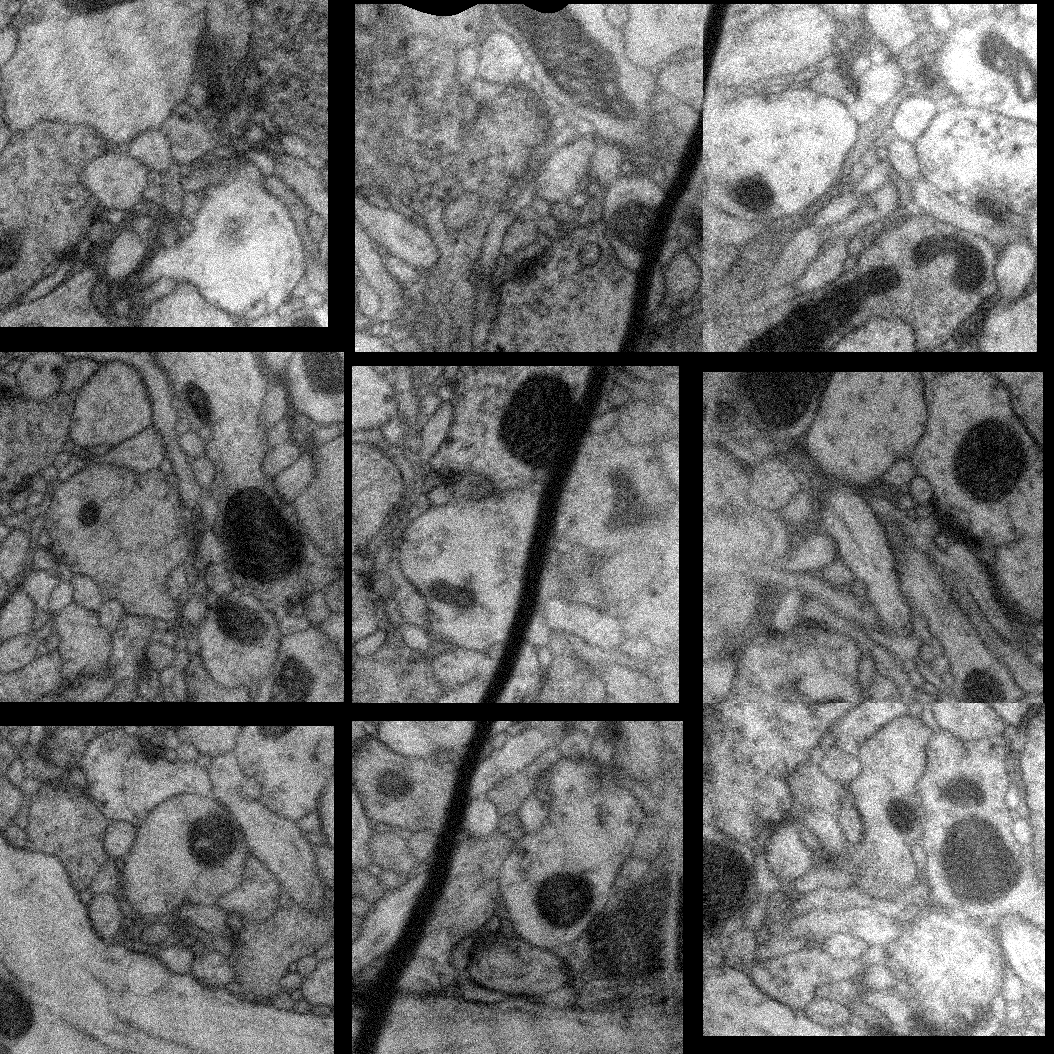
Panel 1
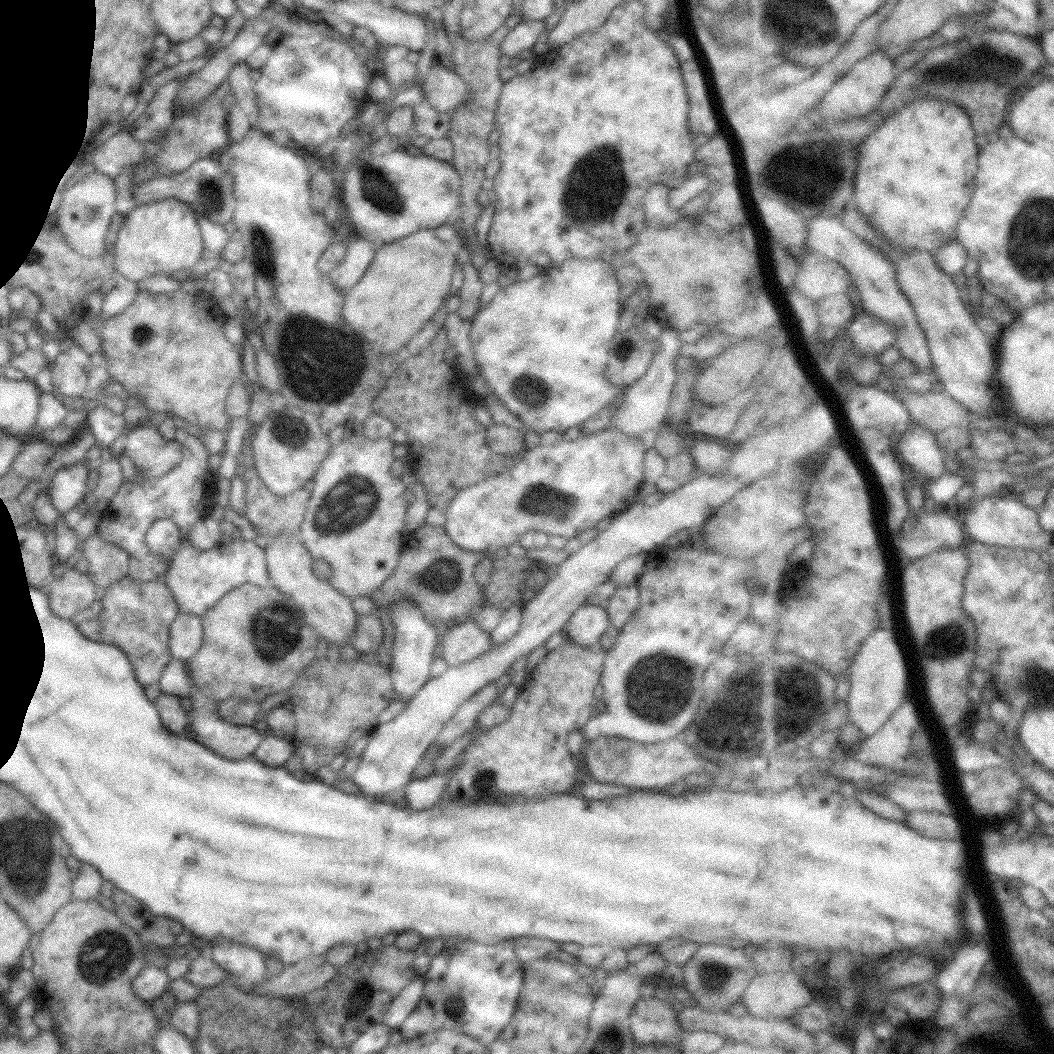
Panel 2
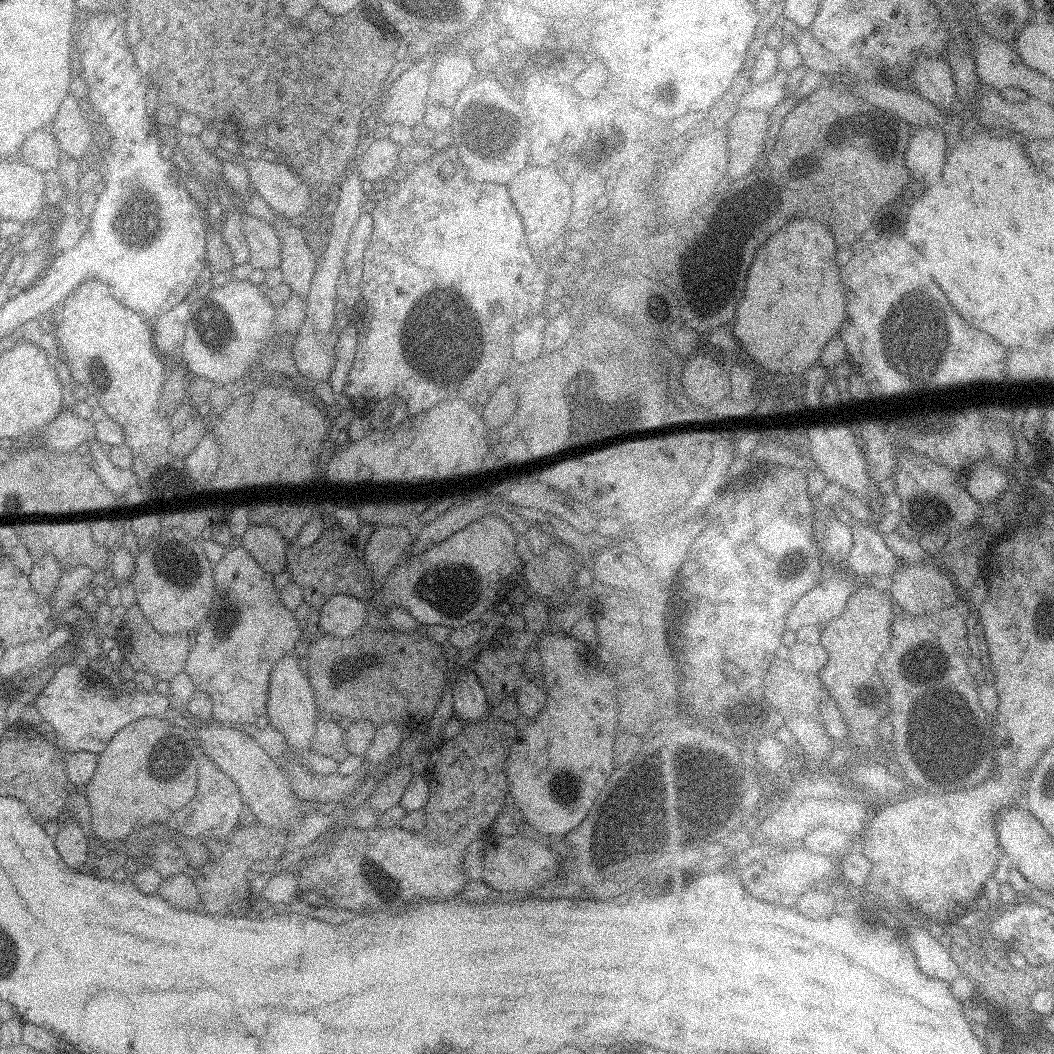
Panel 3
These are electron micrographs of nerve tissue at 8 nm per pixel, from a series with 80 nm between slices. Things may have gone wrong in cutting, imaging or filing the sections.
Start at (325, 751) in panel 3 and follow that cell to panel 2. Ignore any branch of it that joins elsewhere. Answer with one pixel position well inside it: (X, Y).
(461, 642)

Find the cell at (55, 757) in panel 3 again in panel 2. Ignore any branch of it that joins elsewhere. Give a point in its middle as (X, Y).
(134, 617)

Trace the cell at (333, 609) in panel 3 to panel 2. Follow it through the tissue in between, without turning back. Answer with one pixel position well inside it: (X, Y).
(562, 490)

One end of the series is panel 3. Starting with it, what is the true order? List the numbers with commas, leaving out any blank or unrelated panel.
3, 1, 2

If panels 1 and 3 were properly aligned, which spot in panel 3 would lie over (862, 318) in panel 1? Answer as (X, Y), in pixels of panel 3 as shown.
(784, 211)

